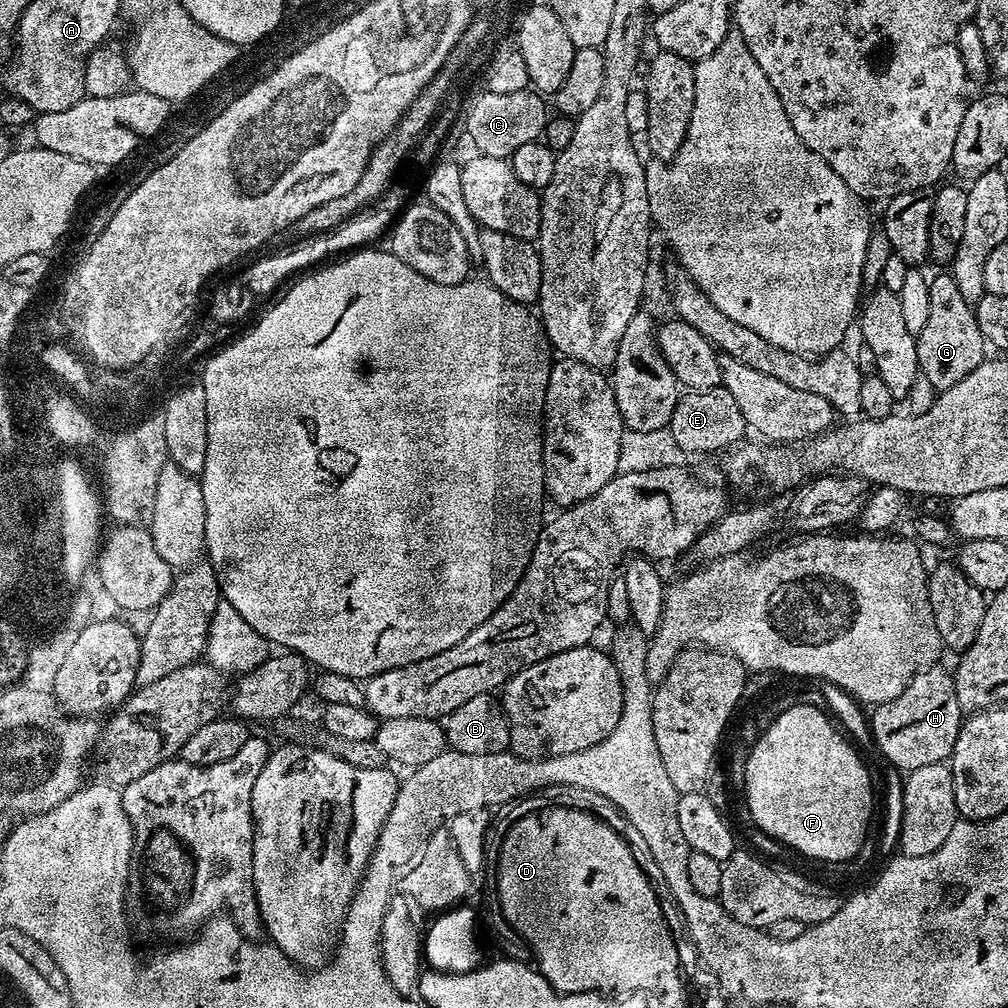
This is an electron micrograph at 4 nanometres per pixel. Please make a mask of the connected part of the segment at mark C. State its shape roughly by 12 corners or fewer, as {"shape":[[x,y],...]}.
{"shape":[[535,90],[481,91],[462,128],[481,156],[510,158],[550,119]]}

